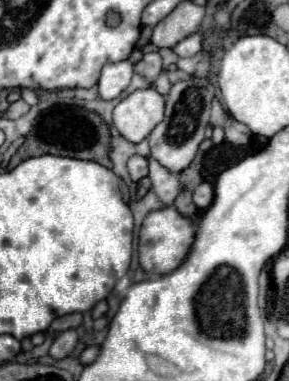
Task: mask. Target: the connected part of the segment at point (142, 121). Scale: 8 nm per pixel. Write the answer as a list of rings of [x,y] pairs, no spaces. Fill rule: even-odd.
[[[137,89],[129,93],[113,109],[113,125],[131,143],[143,141],[163,119],[165,99],[153,89]]]

